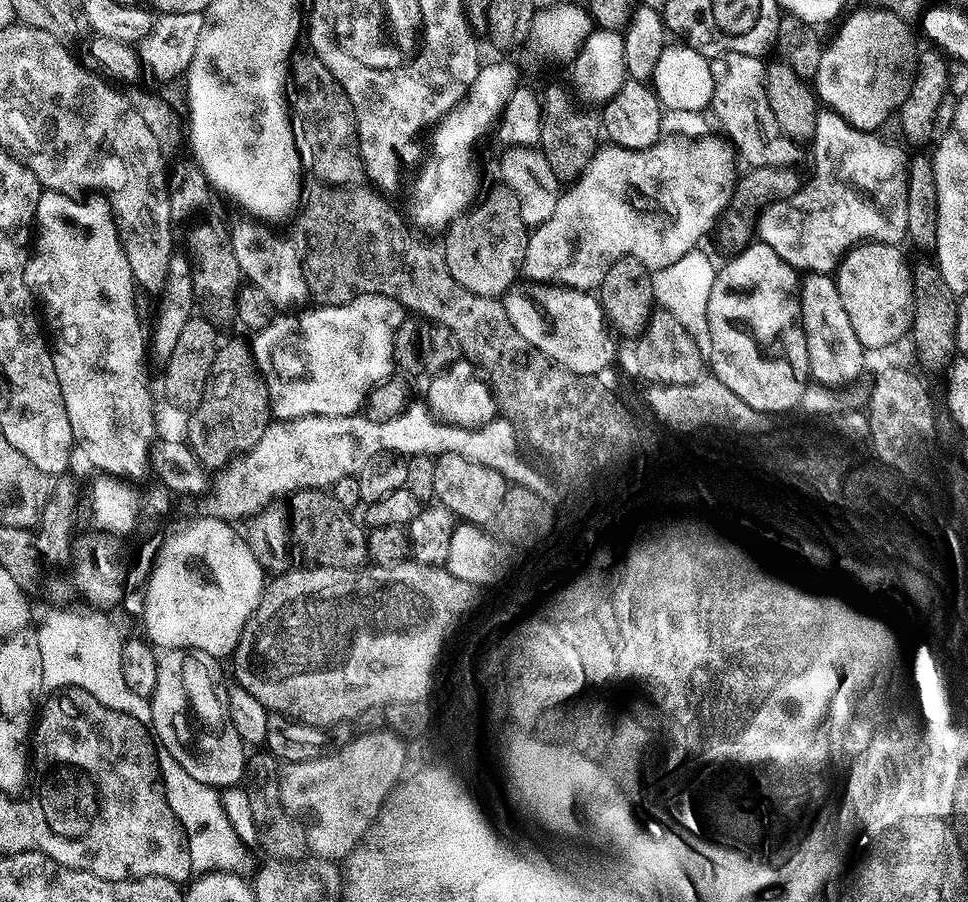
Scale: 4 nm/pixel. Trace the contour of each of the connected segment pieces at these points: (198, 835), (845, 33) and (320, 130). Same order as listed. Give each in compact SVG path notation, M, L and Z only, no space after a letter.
M157 747L155 749L156 763L160 770L160 783L164 785L164 797L174 810L174 814L180 819L184 833L188 839L190 850L190 862L193 873L203 874L206 872L233 872L235 874L251 873L254 868L252 856L244 849L236 828L228 818L228 812L220 801L221 793L208 784L198 782L198 778L190 778L178 762L166 749Z
M875 6L850 12L839 21L840 29L833 34L832 41L821 47L814 96L825 109L837 112L850 126L875 133L906 102L916 76L918 47L912 37L913 25L898 14Z
M305 54L301 60L291 61L290 84L297 88L296 100L294 96L290 104L290 115L301 165L325 184L355 185L365 171L356 143L356 119L340 83L317 56Z

